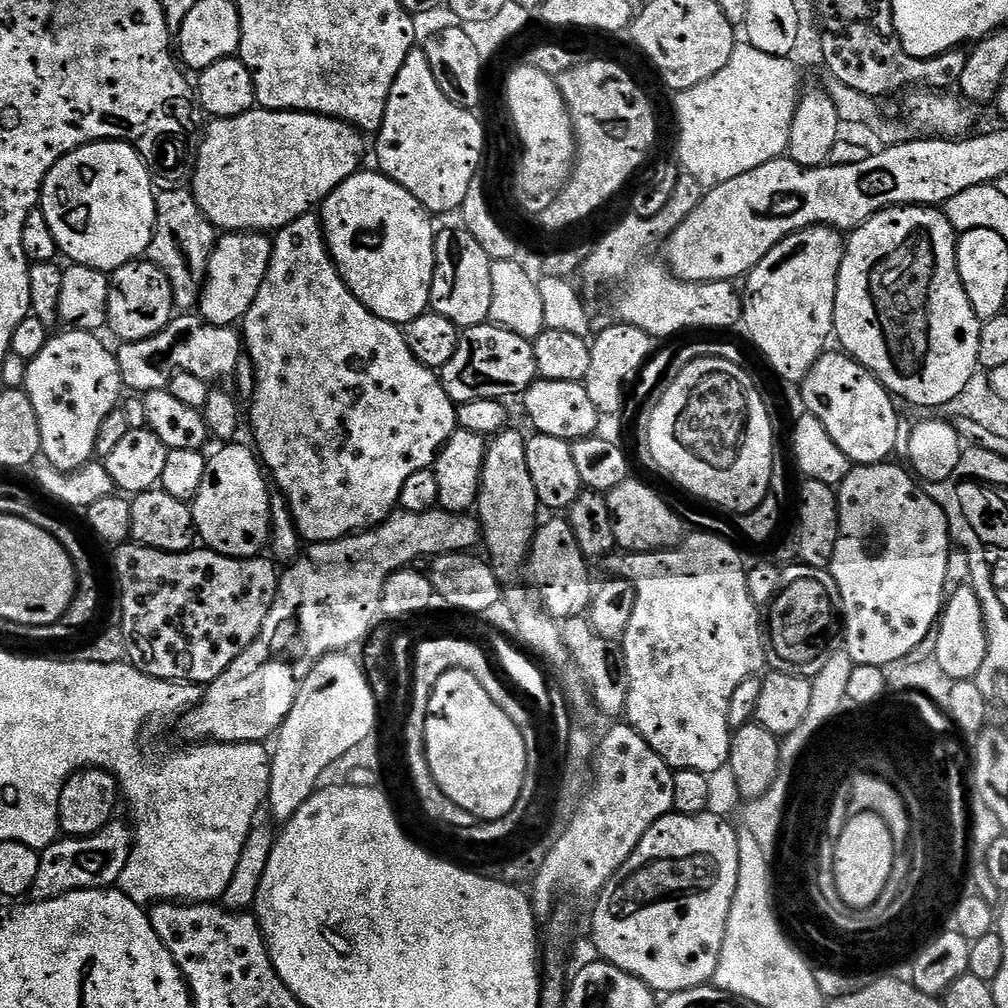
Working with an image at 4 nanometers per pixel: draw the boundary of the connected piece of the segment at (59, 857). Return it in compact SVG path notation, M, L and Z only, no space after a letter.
M119 818L109 820L102 830L89 836L69 836L58 838L48 848L40 852L38 878L30 893L32 900L58 898L62 892L73 892L83 888L110 888L120 883L122 870L132 853L133 831Z

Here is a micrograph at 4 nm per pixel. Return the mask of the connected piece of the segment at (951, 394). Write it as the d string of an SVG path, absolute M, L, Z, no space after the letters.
M901 206L887 208L874 214L865 224L851 229L844 246L844 257L836 283L836 305L834 306L834 336L840 339L839 347L852 359L867 368L893 397L905 400L908 404L917 404L920 408L943 409L944 404L957 397L978 371L978 338L982 321L974 314L970 306L970 298L966 298L966 290L962 286L962 278L956 265L956 242L958 233L952 223L944 217L943 211L936 206Z

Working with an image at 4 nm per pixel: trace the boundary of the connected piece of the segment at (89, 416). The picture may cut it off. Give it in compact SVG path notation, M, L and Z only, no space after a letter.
M60 331L49 335L42 354L28 361L23 389L38 414L43 459L63 472L72 472L96 456L98 429L106 414L121 403L122 385L115 351L108 349L97 333Z

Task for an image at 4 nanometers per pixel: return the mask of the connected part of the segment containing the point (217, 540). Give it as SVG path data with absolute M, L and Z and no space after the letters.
M225 443L217 447L220 449L216 453L208 456L206 475L202 477L202 486L198 486L198 494L190 507L197 537L211 551L221 552L224 556L256 558L263 553L260 552L263 548L265 551L270 540L270 484L257 453L249 445L248 449L240 443Z

